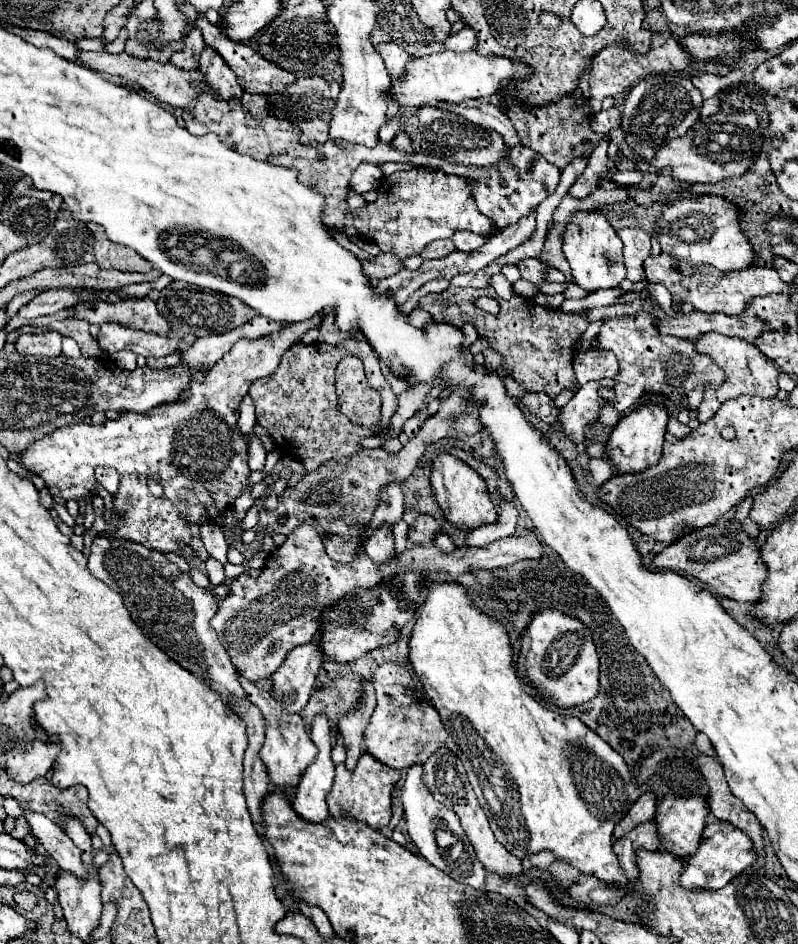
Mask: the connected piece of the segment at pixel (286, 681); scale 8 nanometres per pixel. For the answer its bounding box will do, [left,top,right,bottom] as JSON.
[272,639,322,713]

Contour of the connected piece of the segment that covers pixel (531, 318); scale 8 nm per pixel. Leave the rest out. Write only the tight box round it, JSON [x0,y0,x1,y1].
[422,287,588,399]

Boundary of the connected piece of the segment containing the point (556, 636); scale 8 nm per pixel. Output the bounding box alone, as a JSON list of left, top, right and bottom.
[524,611,600,709]

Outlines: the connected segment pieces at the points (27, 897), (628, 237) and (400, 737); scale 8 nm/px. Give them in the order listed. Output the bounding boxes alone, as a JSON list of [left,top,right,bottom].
[[14,891,38,911],[618,229,650,281],[364,663,446,769]]

